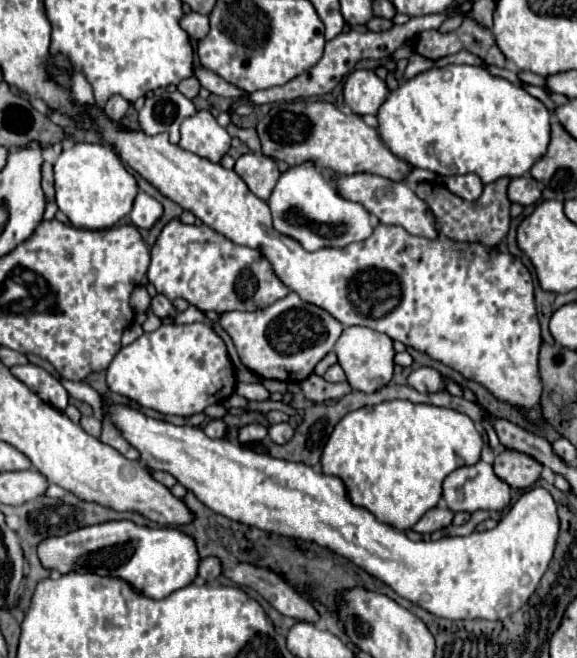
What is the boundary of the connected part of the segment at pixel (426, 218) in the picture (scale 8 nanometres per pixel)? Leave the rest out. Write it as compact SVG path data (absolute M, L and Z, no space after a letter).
M358 172L358 174L350 174L350 176L338 176L334 184L336 184L336 192L340 192L340 196L344 196L344 200L362 204L382 224L402 226L406 232L410 232L414 236L424 236L428 240L436 240L440 236L436 232L436 224L432 224L432 212L428 212L428 204L424 204L424 200L420 200L408 188L406 182L392 182L384 176Z

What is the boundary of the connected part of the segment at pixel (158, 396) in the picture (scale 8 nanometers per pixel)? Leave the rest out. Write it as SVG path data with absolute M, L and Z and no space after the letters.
M194 322L194 324L180 324L180 326L162 324L158 330L142 334L130 346L122 348L106 370L106 384L108 384L110 392L130 398L130 400L138 402L140 406L152 408L160 414L176 414L176 416L186 418L186 416L202 412L210 404L216 404L216 402L222 402L224 398L228 398L234 392L236 378L234 378L232 364L226 356L226 346L224 346L222 338L210 326Z

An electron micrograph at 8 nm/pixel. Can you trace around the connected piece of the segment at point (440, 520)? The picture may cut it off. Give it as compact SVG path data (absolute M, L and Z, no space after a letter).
M432 508L428 510L416 524L414 524L414 532L434 532L434 530L440 530L440 528L446 528L450 522L452 522L452 516L454 512L450 510L442 510L442 508Z

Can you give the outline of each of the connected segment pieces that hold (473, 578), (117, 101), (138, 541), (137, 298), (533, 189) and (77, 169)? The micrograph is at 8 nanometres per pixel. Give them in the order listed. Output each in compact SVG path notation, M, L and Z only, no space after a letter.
M112 402L110 408L104 410L104 416L110 418L110 420L122 430L122 436L124 436L134 448L138 448L138 452L142 454L142 462L144 462L150 470L164 470L164 472L170 472L182 486L186 486L190 492L194 492L196 498L198 498L200 502L204 502L208 508L212 508L214 512L220 512L222 516L230 518L230 520L238 520L238 522L242 522L242 524L256 526L256 528L266 530L266 532L276 532L276 534L282 534L282 536L300 538L300 540L306 540L306 542L316 542L316 544L320 544L320 546L326 546L326 548L334 550L336 554L340 554L340 556L352 560L356 566L360 566L362 570L366 570L366 572L372 574L374 578L382 580L382 582L388 584L398 596L402 596L402 598L406 598L406 600L410 600L410 602L418 602L422 594L430 594L430 600L428 600L428 602L422 602L422 608L428 610L428 612L434 614L434 616L440 616L440 618L448 618L448 620L462 620L462 618L470 618L470 620L472 620L472 618L504 620L508 614L520 610L520 608L526 604L526 600L528 600L528 598L532 596L532 592L536 590L536 586L538 586L542 574L546 572L546 568L548 568L548 564L550 564L550 560L552 560L552 554L554 554L554 546L556 546L556 538L558 538L558 530L560 530L558 514L556 514L556 504L554 504L554 498L550 496L550 492L544 490L544 488L538 488L538 486L526 490L526 492L520 496L520 500L510 508L510 512L508 512L508 514L498 522L498 526L492 528L492 530L486 530L486 532L472 532L470 536L464 536L464 538L460 538L460 536L446 536L446 538L436 540L436 542L432 542L432 540L430 540L430 542L424 542L424 540L412 542L406 534L402 534L402 532L394 530L392 526L388 526L388 524L376 520L376 516L374 516L372 512L368 512L366 508L354 506L354 504L348 500L348 496L346 496L344 482L342 482L340 478L336 478L336 476L318 474L318 472L314 472L314 470L312 470L310 466L306 466L306 464L296 464L296 462L288 462L288 460L280 460L280 458L256 454L256 452L252 452L250 448L244 448L244 446L240 446L240 444L236 444L236 442L230 442L230 440L212 440L212 438L208 438L208 436L202 432L202 428L194 428L194 426L174 426L174 424L162 422L162 420L148 418L148 416L144 416L144 414L138 412L138 410L132 410L128 404L114 404L114 402Z
M112 96L112 98L108 100L108 104L106 104L104 112L106 112L106 116L108 116L108 118L112 118L112 120L120 122L120 120L126 116L128 108L130 108L130 102L128 102L128 100L124 100L122 96Z
M130 520L104 522L78 528L66 536L46 538L38 546L38 558L44 568L58 570L60 574L92 572L122 578L150 598L166 598L168 594L188 586L196 578L200 566L196 542L186 532L176 528L138 526Z
M136 286L134 288L130 304L136 310L136 314L142 314L142 312L146 312L150 308L150 294L148 294L146 286Z
M530 174L514 178L510 182L510 186L508 186L508 198L510 198L510 202L522 204L522 206L536 204L540 200L540 196L542 196L542 190L540 190L538 182Z
M74 144L62 150L54 164L56 204L68 216L74 228L104 230L114 226L132 210L138 186L134 176L124 168L120 158L101 144Z

